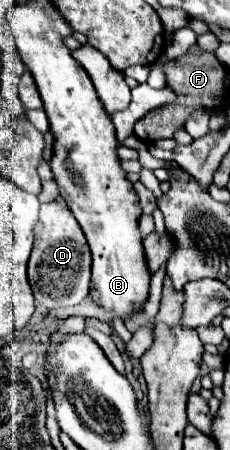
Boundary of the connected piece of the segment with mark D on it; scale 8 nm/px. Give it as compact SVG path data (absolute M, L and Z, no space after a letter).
M52 201L40 207L40 221L34 229L34 235L36 241L28 261L28 281L36 303L48 309L78 305L90 293L92 275L90 245L82 233L82 227L64 203Z

